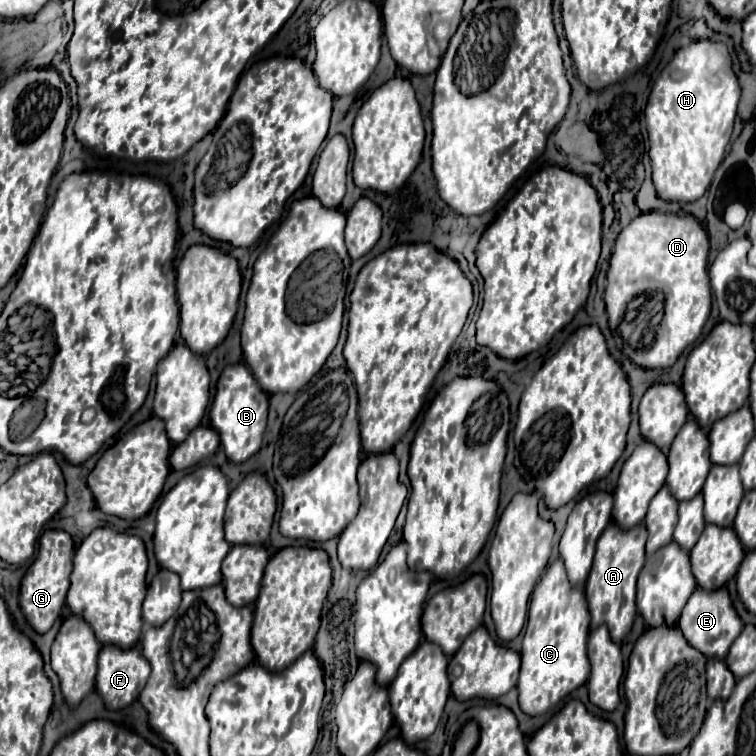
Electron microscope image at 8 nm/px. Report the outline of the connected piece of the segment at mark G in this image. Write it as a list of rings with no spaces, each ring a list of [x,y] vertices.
[[[47,530],[39,540],[39,554],[21,580],[21,610],[35,632],[45,634],[59,618],[69,590],[69,574],[73,570],[73,540],[63,530]]]

